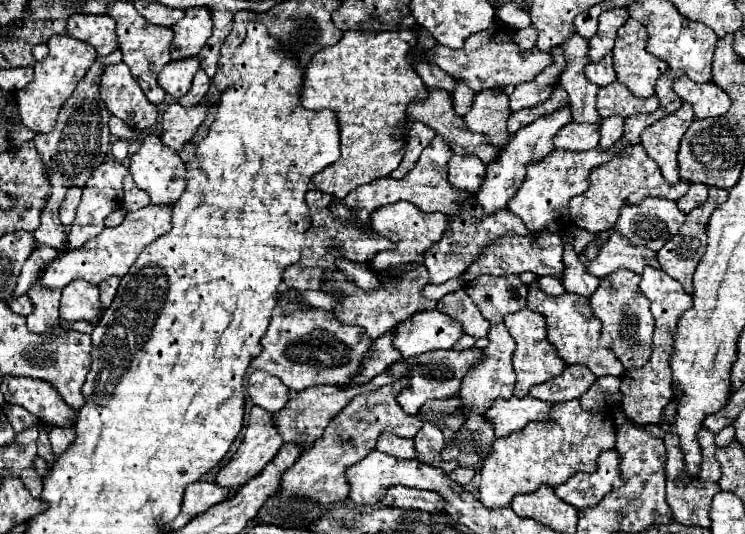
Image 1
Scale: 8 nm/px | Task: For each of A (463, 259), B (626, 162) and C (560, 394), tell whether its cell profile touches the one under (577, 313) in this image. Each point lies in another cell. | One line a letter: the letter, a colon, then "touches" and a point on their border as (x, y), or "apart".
A: apart
B: apart
C: touches (586, 366)

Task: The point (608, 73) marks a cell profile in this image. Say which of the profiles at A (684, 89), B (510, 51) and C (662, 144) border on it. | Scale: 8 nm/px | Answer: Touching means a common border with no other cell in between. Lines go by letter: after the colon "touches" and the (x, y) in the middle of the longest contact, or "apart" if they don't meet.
A: apart
B: apart
C: apart

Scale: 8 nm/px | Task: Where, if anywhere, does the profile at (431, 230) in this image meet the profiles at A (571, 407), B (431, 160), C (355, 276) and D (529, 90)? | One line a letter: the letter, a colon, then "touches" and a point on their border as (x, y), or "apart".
A: apart
B: touches (412, 204)
C: touches (372, 268)
D: apart

